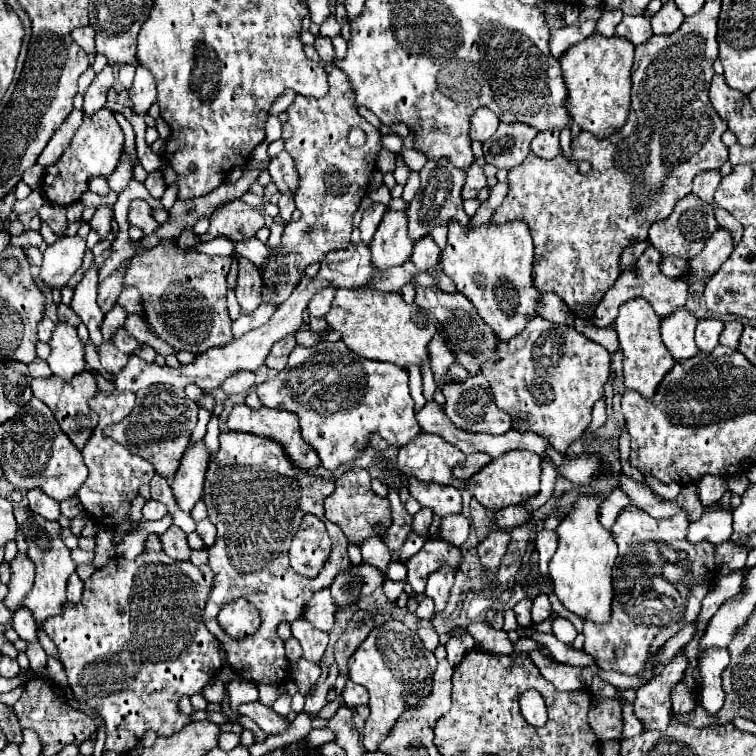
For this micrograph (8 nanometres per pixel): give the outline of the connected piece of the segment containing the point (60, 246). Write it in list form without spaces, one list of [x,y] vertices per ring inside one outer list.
[[[65,237],[61,241],[55,241],[47,247],[43,253],[43,263],[39,271],[39,281],[47,285],[49,289],[57,289],[67,285],[71,275],[79,269],[83,253],[85,253],[85,241],[81,237]]]

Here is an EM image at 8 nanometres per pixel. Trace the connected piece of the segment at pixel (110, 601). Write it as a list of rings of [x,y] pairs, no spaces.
[[[149,535],[137,559],[111,559],[84,582],[79,603],[65,603],[61,615],[43,623],[43,629],[57,645],[59,661],[65,665],[69,687],[77,701],[89,705],[105,721],[105,749],[129,753],[127,743],[131,741],[131,749],[135,749],[145,731],[151,729],[157,735],[173,735],[189,723],[189,717],[177,709],[179,697],[199,693],[219,673],[223,661],[219,641],[215,645],[215,637],[201,619],[211,591],[211,579],[213,573],[207,565],[195,567],[189,561],[169,559],[161,549],[159,535]]]

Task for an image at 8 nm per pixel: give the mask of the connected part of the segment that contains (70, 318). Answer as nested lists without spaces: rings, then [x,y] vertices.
[[[63,303],[58,305],[57,314],[60,321],[67,321],[67,323],[73,325],[73,327],[77,327],[77,325],[81,323],[81,319],[79,319],[79,317],[77,317],[77,315],[75,315],[75,313]]]

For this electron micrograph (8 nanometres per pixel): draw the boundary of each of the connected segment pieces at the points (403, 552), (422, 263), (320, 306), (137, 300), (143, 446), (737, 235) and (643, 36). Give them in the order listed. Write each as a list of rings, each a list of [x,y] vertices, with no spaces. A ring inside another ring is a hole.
[[[411,531],[403,546],[398,551],[399,560],[405,562],[407,559],[409,559],[409,557],[415,555],[415,553],[417,553],[425,544],[427,539],[429,539],[428,534],[427,537],[419,537],[419,535],[415,535],[415,533]]]
[[[425,237],[425,239],[421,239],[421,243],[415,243],[411,261],[417,265],[417,271],[425,271],[425,269],[433,267],[439,261],[439,247],[437,247],[435,239]]]
[[[323,289],[319,291],[307,305],[307,315],[309,317],[323,317],[329,313],[331,307],[331,299],[333,299],[333,289]]]
[[[123,289],[119,299],[117,299],[117,305],[123,307],[127,313],[141,313],[141,295],[137,289]]]
[[[159,383],[157,387],[147,387],[137,391],[137,405],[129,417],[121,423],[115,423],[105,429],[105,435],[113,437],[117,443],[127,447],[131,453],[141,455],[149,463],[153,463],[155,471],[163,477],[171,477],[181,463],[183,451],[189,447],[189,437],[197,423],[197,405],[185,395],[185,389],[165,387]]]
[[[713,203],[713,207],[715,207],[715,216],[718,223],[730,231],[734,245],[738,245],[743,234],[742,225],[731,214],[729,214],[725,209],[719,207],[716,203]]]
[[[627,15],[627,17],[623,17],[623,21],[615,29],[615,35],[631,41],[633,45],[645,43],[651,37],[649,17],[645,17],[645,15],[635,15],[635,17]]]

